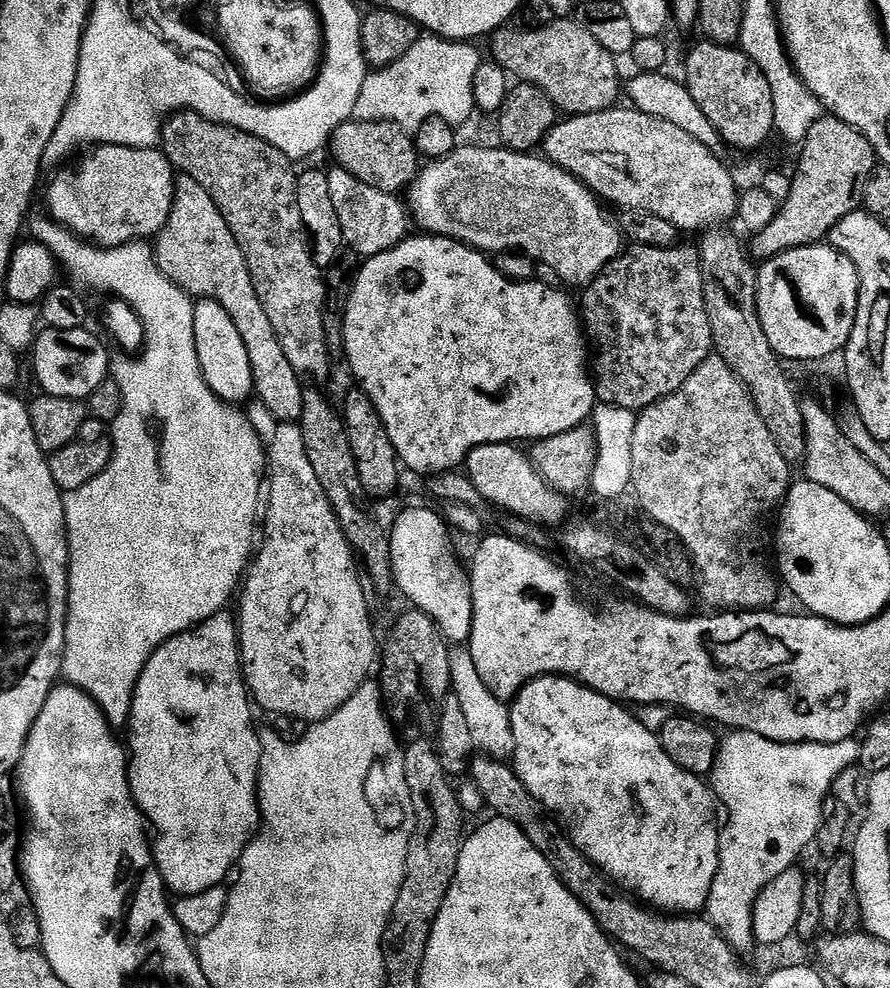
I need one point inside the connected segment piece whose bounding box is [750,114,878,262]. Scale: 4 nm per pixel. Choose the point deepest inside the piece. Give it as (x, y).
(835, 160)

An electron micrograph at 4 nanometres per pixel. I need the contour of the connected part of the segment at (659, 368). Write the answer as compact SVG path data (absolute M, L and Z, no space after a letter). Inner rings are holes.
M629 247L583 289L582 328L590 345L590 372L599 403L617 404L639 414L677 392L682 382L713 355L712 331L702 299L700 254L695 247L680 247Z

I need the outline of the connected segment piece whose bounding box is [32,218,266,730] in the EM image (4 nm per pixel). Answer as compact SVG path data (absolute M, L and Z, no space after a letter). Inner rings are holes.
M51 218L43 219L32 224L32 232L36 235L33 236L35 243L46 246L46 250L52 252L57 265L63 271L65 268L77 280L77 285L85 284L96 292L105 292L105 297L125 300L138 314L144 327L144 346L138 355L135 358L128 354L117 355L114 378L122 390L122 414L118 414L110 432L110 443L114 449L112 461L96 478L86 482L86 486L64 496L64 517L68 527L68 621L62 676L67 683L82 689L104 711L104 716L113 729L120 730L128 723L136 679L152 652L162 647L175 633L190 631L199 621L209 620L214 614L225 611L231 600L233 603L254 552L252 539L258 536L258 513L262 508L262 485L266 480L266 446L258 438L254 426L250 426L247 415L239 407L220 400L204 381L204 375L198 366L198 350L194 346L196 305L193 297L182 291L173 280L166 278L166 274L162 274L153 245L148 242L133 242L117 248L102 248L69 232Z

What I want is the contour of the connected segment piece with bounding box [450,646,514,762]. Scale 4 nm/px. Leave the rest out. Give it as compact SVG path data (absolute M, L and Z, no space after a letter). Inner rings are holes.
M456 646L450 651L450 674L452 675L451 691L460 699L462 715L470 726L470 738L474 738L476 748L484 751L485 757L496 762L508 762L514 750L514 734L512 733L512 713L505 701L490 694L490 686L482 682L478 674L478 666L474 666L474 658L470 658L467 647Z

